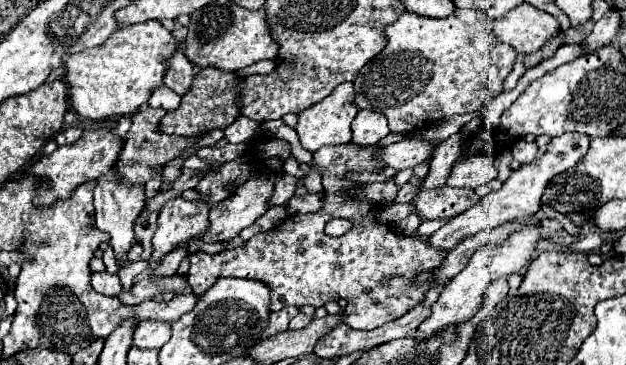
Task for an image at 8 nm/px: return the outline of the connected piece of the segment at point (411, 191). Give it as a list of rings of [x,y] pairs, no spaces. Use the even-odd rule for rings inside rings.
[[[420,178],[416,184],[406,184],[400,188],[398,196],[396,196],[396,202],[412,202],[412,198],[420,192],[420,186],[422,186],[424,178]]]

